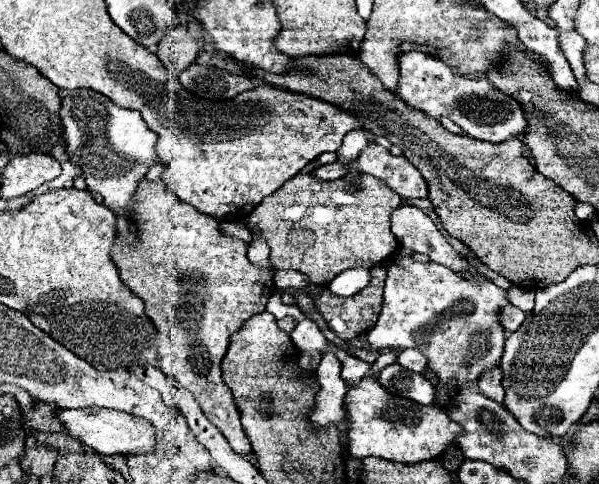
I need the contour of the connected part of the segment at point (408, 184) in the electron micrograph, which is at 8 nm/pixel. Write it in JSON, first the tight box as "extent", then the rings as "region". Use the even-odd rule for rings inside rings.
{"extent":[350,142,428,198],"region":[[[368,142],[356,162],[350,164],[354,172],[366,172],[384,180],[402,198],[426,198],[428,190],[420,172],[406,160],[394,158],[386,148],[376,142]]]}

